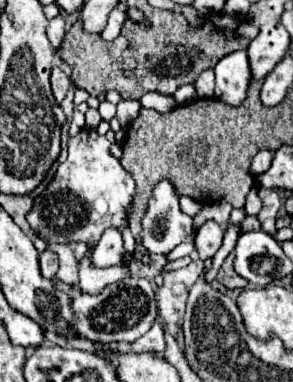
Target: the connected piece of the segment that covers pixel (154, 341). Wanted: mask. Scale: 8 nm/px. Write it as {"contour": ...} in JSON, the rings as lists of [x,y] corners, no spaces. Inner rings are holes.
{"contour":[[[153,324],[151,330],[141,336],[135,342],[113,342],[109,346],[101,346],[103,352],[117,352],[117,354],[141,354],[141,352],[155,352],[161,354],[165,350],[165,340],[163,340],[163,328],[159,324]]]}

